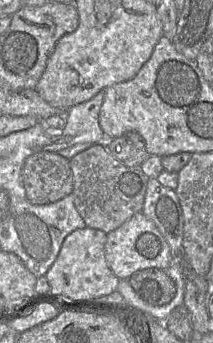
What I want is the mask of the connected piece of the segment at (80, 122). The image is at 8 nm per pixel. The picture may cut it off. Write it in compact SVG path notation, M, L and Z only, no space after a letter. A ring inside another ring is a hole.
M101 90L91 99L64 111L66 126L61 132L56 133L56 136L63 138L62 141L53 139L42 151L58 152L79 143L105 143L106 135L99 125L99 113L104 97L105 90Z

